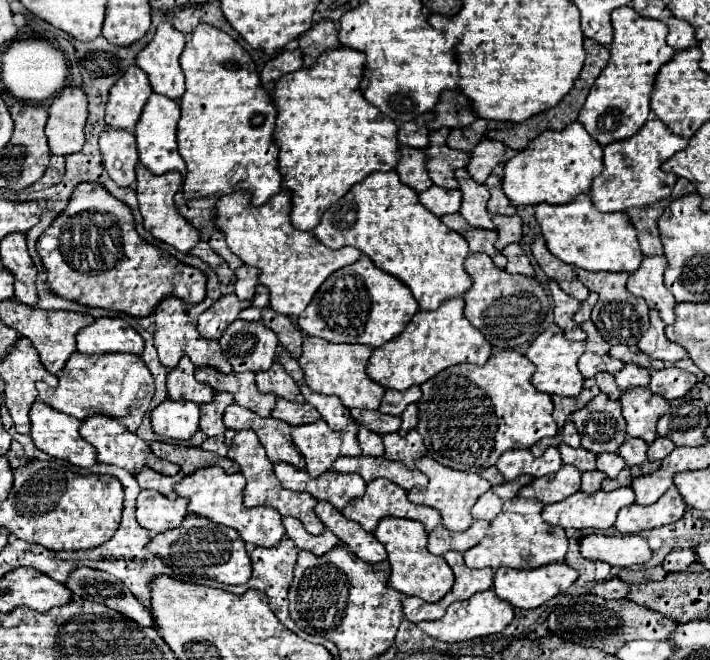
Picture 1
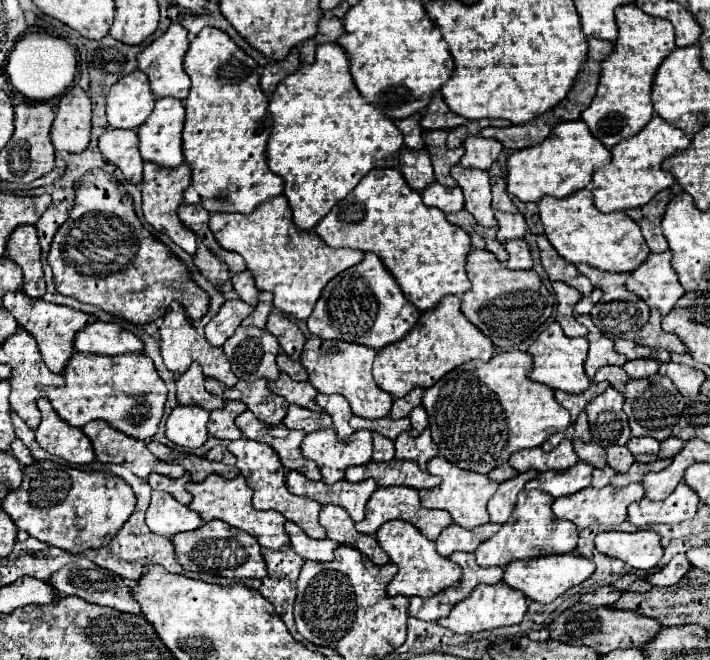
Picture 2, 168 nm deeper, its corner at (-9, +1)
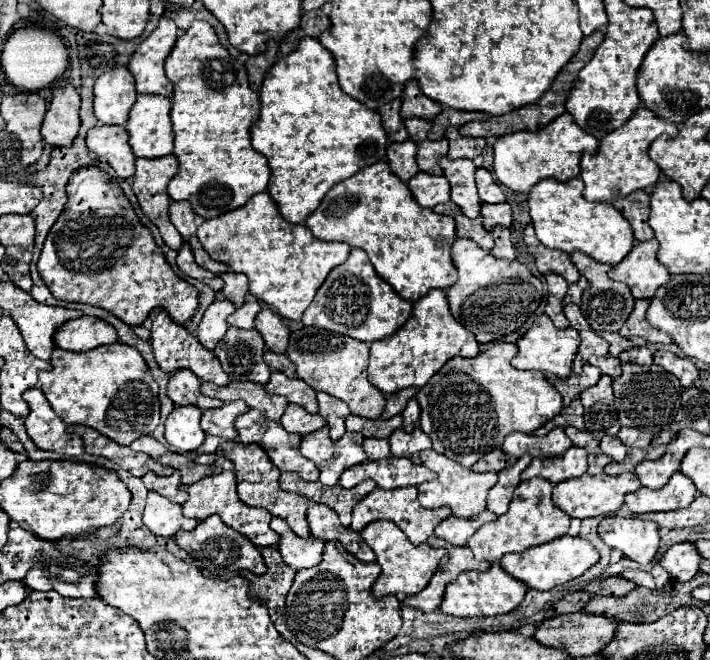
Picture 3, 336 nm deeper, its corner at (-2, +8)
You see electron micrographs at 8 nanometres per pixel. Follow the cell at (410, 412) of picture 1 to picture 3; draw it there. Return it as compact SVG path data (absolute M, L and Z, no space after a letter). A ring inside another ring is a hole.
M415 398L407 404L407 408L403 410L401 416L403 416L403 428L405 430L413 430L419 424L419 404Z

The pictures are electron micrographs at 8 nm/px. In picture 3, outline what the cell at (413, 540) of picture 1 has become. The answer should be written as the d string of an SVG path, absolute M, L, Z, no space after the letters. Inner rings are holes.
M375 520L371 524L365 526L365 530L361 530L361 536L365 538L367 544L371 544L375 556L377 556L377 564L381 566L381 576L377 578L377 582L373 584L371 592L375 598L383 598L387 594L397 594L397 592L405 592L405 594L417 594L421 592L431 576L435 574L439 562L443 556L447 556L447 552L443 552L443 548L431 548L427 542L415 546L405 538L405 532L399 530L399 526L395 522L389 520Z

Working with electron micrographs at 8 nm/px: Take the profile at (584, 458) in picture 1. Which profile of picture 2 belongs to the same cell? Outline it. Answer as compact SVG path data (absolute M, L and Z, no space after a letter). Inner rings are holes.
M574 439L574 451L582 461L590 463L592 467L606 465L606 449L598 447L596 443L584 443L582 439Z

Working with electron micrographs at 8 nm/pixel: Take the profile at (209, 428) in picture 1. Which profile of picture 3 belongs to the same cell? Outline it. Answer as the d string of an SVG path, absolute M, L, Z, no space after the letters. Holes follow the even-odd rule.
M233 400L231 404L223 404L221 408L205 410L201 418L201 428L205 434L213 434L223 440L235 440L237 430L233 422L243 412L247 412L247 404L243 404L243 400Z

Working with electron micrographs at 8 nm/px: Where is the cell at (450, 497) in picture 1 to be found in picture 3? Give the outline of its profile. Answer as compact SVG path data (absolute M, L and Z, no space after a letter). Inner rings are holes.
M423 450L421 452L421 462L437 474L437 478L433 482L423 482L421 486L417 486L417 490L419 490L417 500L423 508L449 506L453 516L457 516L457 518L473 518L473 516L477 516L479 512L485 510L487 490L491 486L495 486L495 482L497 482L495 472L483 472L483 474L473 472L471 468L463 468L459 462L449 460L447 456L441 456L435 450Z

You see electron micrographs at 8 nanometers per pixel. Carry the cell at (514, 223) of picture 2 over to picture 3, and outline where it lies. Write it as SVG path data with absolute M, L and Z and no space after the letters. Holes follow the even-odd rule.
M483 202L481 204L481 216L483 216L483 224L485 224L487 230L493 230L493 226L497 226L497 224L509 228L511 222L513 222L511 214L513 214L513 210L511 210L511 206L507 202L503 202L503 204L487 204L487 202Z

